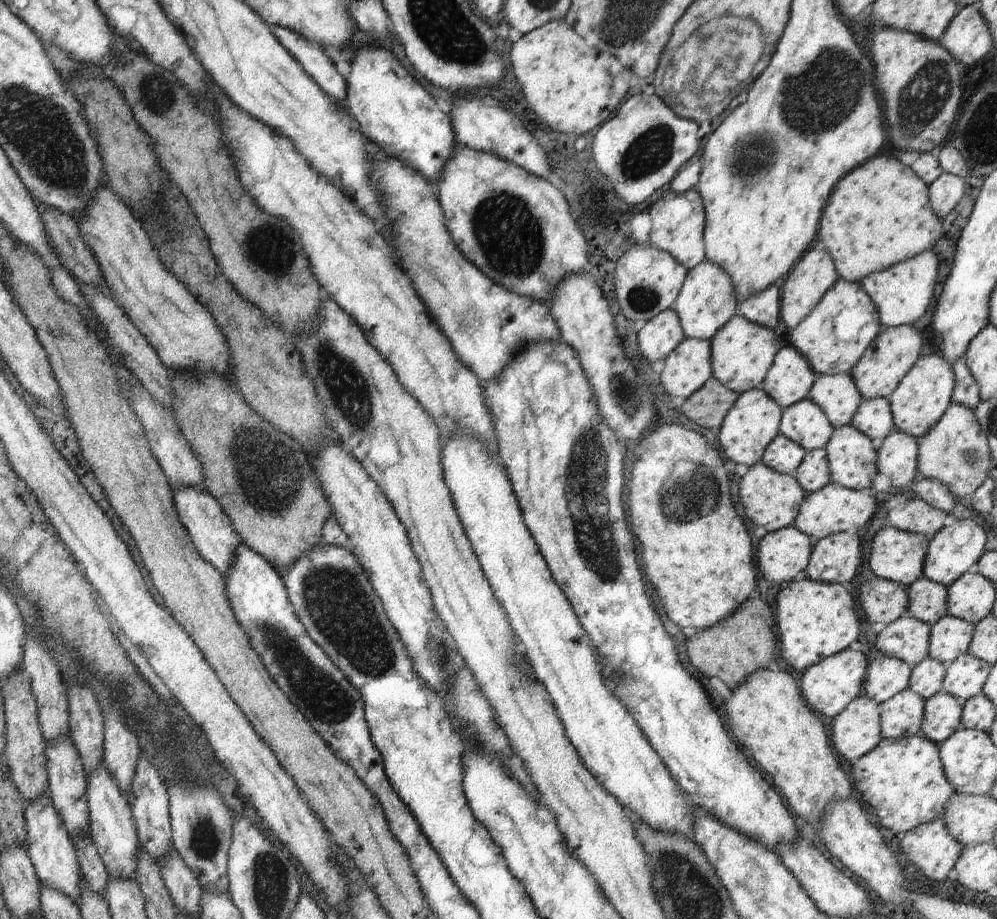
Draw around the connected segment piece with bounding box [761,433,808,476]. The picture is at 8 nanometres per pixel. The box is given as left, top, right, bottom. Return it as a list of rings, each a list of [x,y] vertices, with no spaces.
[[[778,433],[776,438],[766,447],[761,461],[776,472],[795,476],[798,465],[807,452],[805,448],[787,436]]]

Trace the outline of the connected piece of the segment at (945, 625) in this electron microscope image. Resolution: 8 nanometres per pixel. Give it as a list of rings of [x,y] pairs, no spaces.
[[[946,616],[931,625],[929,657],[943,665],[964,655],[970,646],[974,625],[964,619]]]

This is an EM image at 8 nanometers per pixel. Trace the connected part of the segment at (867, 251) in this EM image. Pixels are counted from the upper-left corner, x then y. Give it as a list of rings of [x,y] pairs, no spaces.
[[[873,156],[835,182],[822,211],[818,227],[820,247],[832,257],[840,278],[855,283],[865,276],[904,262],[921,252],[932,249],[943,234],[942,220],[930,208],[929,185],[910,167],[896,158]]]

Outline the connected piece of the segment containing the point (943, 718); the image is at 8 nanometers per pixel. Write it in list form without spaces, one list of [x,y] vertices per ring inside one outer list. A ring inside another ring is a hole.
[[[946,692],[925,699],[920,734],[937,745],[943,743],[953,732],[964,728],[961,723],[962,711],[963,702]]]

